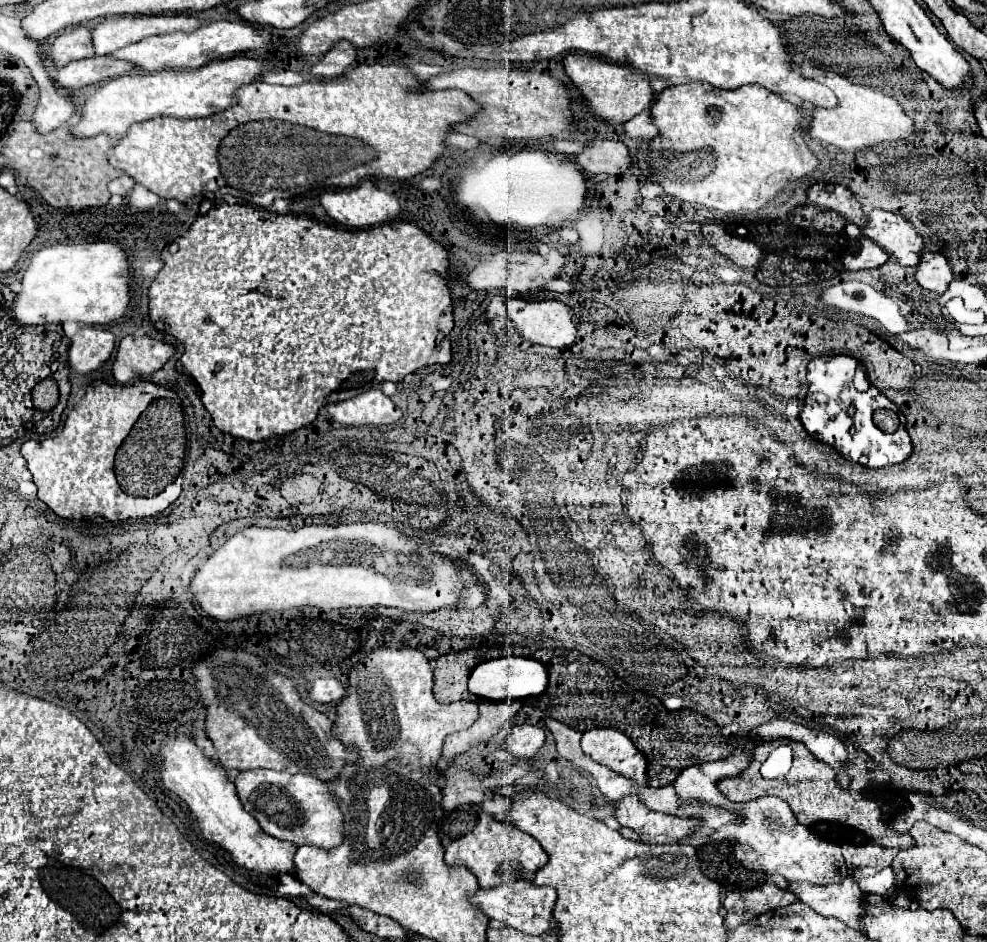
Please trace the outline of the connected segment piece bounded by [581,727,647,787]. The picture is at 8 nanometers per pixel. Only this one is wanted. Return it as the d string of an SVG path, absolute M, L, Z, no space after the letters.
M605 727L589 729L581 737L581 749L595 763L613 769L639 787L647 787L647 759L625 733Z

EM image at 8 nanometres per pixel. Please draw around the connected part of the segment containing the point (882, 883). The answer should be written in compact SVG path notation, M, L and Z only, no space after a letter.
M885 867L881 869L875 877L869 879L859 879L857 885L863 893L877 893L877 895L889 895L895 889L895 877L893 877L893 869Z

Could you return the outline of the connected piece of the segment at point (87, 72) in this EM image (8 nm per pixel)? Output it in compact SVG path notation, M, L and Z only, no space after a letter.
M111 55L89 57L89 59L77 59L65 65L61 71L57 71L55 81L57 85L67 89L79 89L79 87L95 85L111 77L121 77L125 73L131 73L133 69L135 69L133 63L115 59Z

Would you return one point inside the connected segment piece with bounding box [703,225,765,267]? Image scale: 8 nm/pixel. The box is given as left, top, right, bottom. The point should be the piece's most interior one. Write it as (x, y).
(742, 251)

